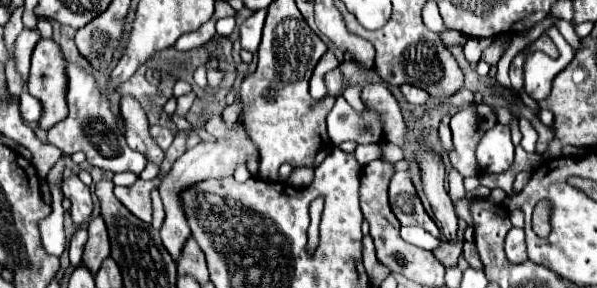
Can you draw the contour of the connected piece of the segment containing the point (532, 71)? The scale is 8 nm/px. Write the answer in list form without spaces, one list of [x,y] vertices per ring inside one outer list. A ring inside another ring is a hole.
[[[549,27],[545,33],[557,45],[559,57],[551,59],[551,57],[547,57],[545,53],[539,53],[539,51],[527,53],[527,61],[525,61],[525,87],[523,89],[535,101],[543,101],[543,99],[549,97],[553,79],[557,77],[557,73],[561,73],[569,65],[569,61],[575,55],[575,49],[563,39],[563,35],[555,27]]]

